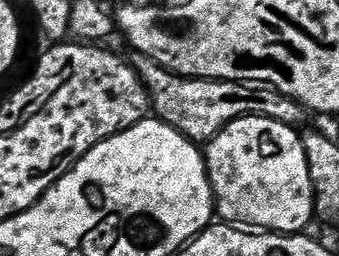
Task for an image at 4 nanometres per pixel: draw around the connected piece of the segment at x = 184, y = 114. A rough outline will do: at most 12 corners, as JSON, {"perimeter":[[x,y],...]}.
{"perimeter":[[134,54],[152,114],[198,145],[248,115],[291,128],[273,87],[188,79]]}

